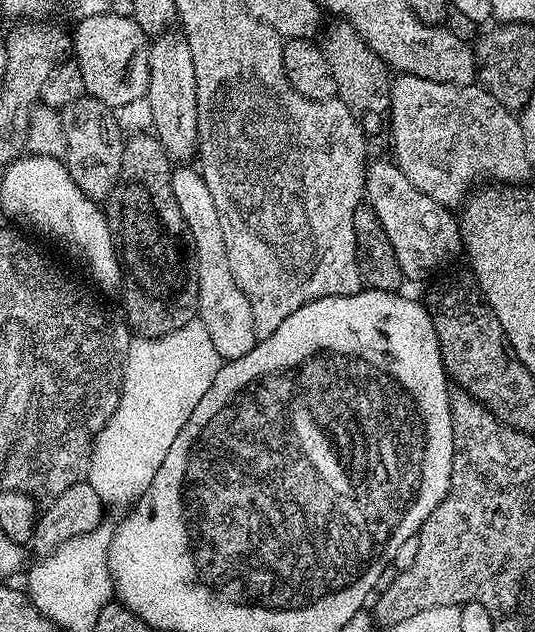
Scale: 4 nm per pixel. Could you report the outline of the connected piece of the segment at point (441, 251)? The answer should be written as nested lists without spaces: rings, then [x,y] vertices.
[[[371,158],[366,163],[366,189],[364,192],[365,202],[380,217],[380,225],[384,225],[384,233],[388,233],[388,241],[392,241],[392,249],[396,249],[396,261],[400,261],[400,269],[407,280],[426,279],[429,280],[449,259],[454,259],[463,250],[462,233],[451,210],[432,201],[428,193],[420,193],[404,173],[389,158]]]

